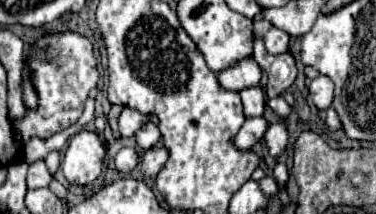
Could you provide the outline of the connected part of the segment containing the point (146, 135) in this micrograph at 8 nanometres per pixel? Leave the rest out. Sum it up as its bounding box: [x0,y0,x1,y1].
[135,122,161,150]

